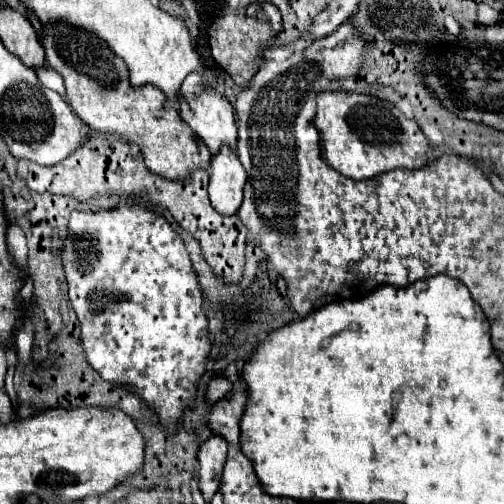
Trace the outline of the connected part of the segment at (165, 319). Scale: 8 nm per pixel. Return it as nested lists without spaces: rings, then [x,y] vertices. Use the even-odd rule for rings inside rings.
[[[120,204],[116,210],[100,210],[100,212],[74,212],[70,216],[70,222],[68,222],[68,230],[70,230],[70,236],[68,240],[64,242],[64,254],[62,254],[62,260],[64,260],[64,270],[66,270],[66,280],[68,280],[68,296],[70,296],[70,302],[72,302],[72,308],[78,316],[78,322],[80,322],[80,346],[86,354],[86,360],[88,364],[108,382],[114,382],[114,384],[124,384],[128,386],[134,394],[138,394],[144,402],[148,402],[156,414],[160,416],[160,422],[168,428],[176,428],[182,412],[186,406],[192,406],[194,404],[194,392],[196,392],[196,384],[206,368],[206,358],[208,358],[208,352],[210,352],[210,342],[208,342],[208,318],[204,314],[204,298],[202,298],[202,292],[200,292],[200,286],[198,286],[198,278],[196,278],[196,272],[192,268],[192,262],[190,262],[190,256],[188,256],[188,250],[184,246],[184,242],[180,240],[180,236],[170,228],[170,224],[156,212],[148,210],[148,208],[142,208],[142,206],[128,206],[128,204]]]

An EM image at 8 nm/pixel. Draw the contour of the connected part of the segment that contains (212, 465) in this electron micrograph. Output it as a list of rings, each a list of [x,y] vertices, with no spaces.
[[[212,434],[198,452],[200,462],[200,490],[204,494],[204,500],[210,502],[214,492],[220,486],[222,470],[224,470],[224,458],[228,456],[228,442],[224,442],[224,436]]]

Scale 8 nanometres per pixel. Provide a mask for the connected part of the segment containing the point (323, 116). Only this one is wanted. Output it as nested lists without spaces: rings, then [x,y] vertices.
[[[336,90],[320,92],[316,102],[318,102],[318,112],[316,112],[314,124],[322,138],[322,158],[330,166],[334,166],[334,170],[338,170],[340,174],[354,180],[370,180],[396,168],[416,170],[428,164],[428,158],[426,158],[430,148],[428,138],[424,136],[424,132],[420,130],[414,118],[408,118],[402,110],[398,110],[390,102],[376,96],[368,96],[368,94],[354,94],[354,92],[350,94],[350,92],[336,92]]]

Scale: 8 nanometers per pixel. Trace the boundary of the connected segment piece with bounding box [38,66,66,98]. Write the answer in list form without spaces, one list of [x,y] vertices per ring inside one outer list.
[[[50,66],[40,68],[40,70],[38,70],[38,78],[40,78],[40,82],[42,82],[46,88],[50,88],[50,90],[54,90],[54,92],[58,92],[60,96],[66,98],[66,94],[64,94],[64,82],[62,82],[62,78],[60,78],[60,74],[58,74],[56,70],[52,70]]]

